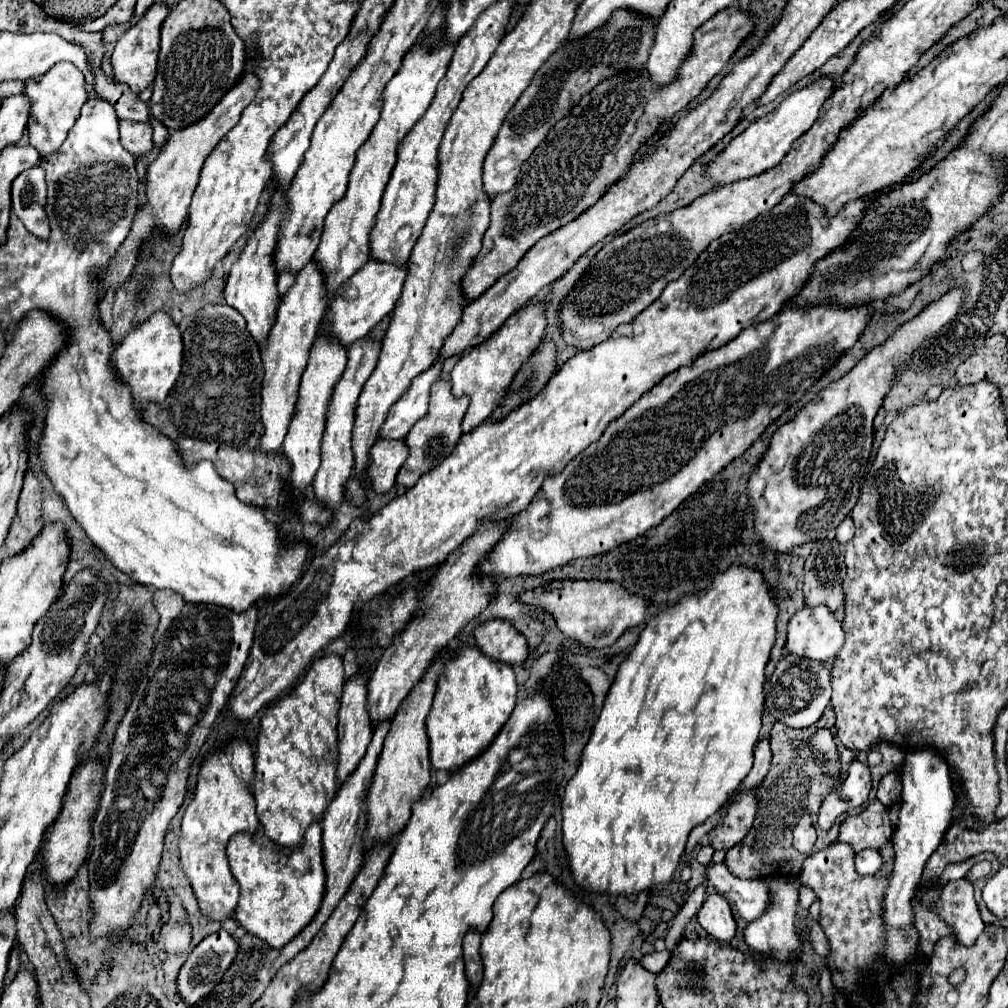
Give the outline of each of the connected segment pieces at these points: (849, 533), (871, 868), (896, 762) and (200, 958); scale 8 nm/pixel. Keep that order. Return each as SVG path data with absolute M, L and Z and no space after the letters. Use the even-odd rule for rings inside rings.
M845 516L845 520L839 524L839 528L837 528L837 540L841 542L841 544L845 544L845 542L849 542L851 538L853 538L853 534L855 534L855 526L853 526L853 520L851 520L851 516Z
M861 850L855 856L855 868L859 874L867 876L867 874L877 874L877 870L881 868L883 858L877 850Z
M883 744L883 762L877 766L877 772L871 772L873 774L873 790L871 790L869 800L875 800L875 788L877 788L877 782L881 780L883 774L901 770L903 758L905 758L905 754L901 748L895 748L895 744Z
M219 930L207 938L203 938L195 950L191 952L189 960L183 964L181 972L179 972L179 992L181 992L181 998L187 1002L187 1004L195 1004L197 1000L201 1000L203 996L207 996L223 978L223 974L229 970L229 966L233 964L233 958L237 956L237 950L239 950L239 944L237 940L225 932L225 930Z

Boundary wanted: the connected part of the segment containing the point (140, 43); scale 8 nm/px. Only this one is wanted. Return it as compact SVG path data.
M165 2L153 4L153 8L137 24L133 24L115 44L115 50L111 54L113 76L115 76L117 82L127 84L133 94L143 92L155 80L155 74L157 74L157 54L159 54L159 26L163 24L167 14L169 14L169 6Z

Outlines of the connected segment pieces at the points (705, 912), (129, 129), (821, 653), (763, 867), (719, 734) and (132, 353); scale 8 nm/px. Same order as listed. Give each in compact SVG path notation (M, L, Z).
M711 894L705 898L697 912L699 924L717 940L731 940L735 936L737 924L731 914L731 906L721 894Z
M121 120L119 128L121 128L121 144L129 152L133 152L133 156L143 156L151 150L153 142L151 142L151 126L149 124Z
M805 606L787 626L787 652L811 660L833 660L845 642L841 620L825 606Z
M825 708L823 716L809 728L787 728L787 724L777 722L771 730L771 750L773 750L773 760L767 776L763 778L757 798L759 798L759 810L757 818L753 822L753 828L749 834L739 842L737 846L727 850L725 864L729 870L733 870L735 876L739 878L767 878L767 876L793 876L797 878L801 874L801 866L805 860L805 854L797 852L791 844L791 832L805 812L815 814L813 806L817 808L819 802L829 794L829 788L837 784L839 776L825 776L821 762L815 760L811 750L805 746L809 738L821 730L829 728L835 736L835 714L833 708Z
M731 566L727 572L715 576L705 596L685 596L675 606L665 608L657 614L655 620L647 624L641 632L641 638L631 652L631 656L619 666L615 682L607 694L603 710L597 718L593 734L583 748L581 764L577 774L569 780L563 796L563 846L569 858L571 878L579 884L581 890L589 890L595 894L607 896L637 896L643 890L649 890L657 884L667 884L673 872L679 866L681 854L685 850L685 842L689 832L703 824L719 806L737 790L741 780L749 774L753 766L753 748L761 730L761 710L763 710L763 684L765 684L765 666L769 660L771 646L775 642L775 620L777 606L773 602L773 592L769 592L763 576L745 566Z
M163 312L153 314L145 324L139 324L135 332L129 332L129 336L125 336L115 348L113 364L117 364L117 372L125 384L131 386L137 410L143 410L149 402L163 402L175 386L183 364L183 340L179 326Z

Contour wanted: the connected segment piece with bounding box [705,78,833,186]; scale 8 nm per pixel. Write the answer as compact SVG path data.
M821 78L797 92L789 94L779 104L779 108L775 108L767 116L755 120L753 124L749 124L749 128L745 132L735 136L729 142L729 146L721 154L717 154L713 158L713 162L707 164L705 178L709 178L715 186L725 186L725 184L733 184L733 182L739 182L745 178L759 176L761 172L765 172L771 166L775 166L777 162L781 162L783 156L791 150L791 144L801 134L805 134L811 128L811 124L817 120L817 112L823 106L823 100L827 100L831 92L833 92L833 82L829 78Z

